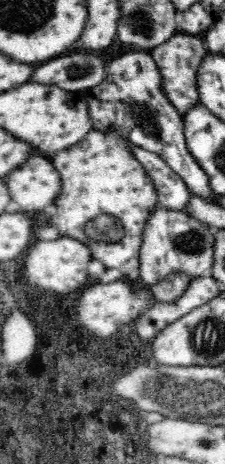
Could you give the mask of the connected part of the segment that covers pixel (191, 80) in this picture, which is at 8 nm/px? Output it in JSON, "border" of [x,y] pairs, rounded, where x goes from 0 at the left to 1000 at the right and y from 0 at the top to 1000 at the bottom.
{"border":[[[787,71],[742,91],[693,99],[689,108],[662,112],[662,121],[684,125],[720,159],[720,194],[756,211],[760,224],[813,248],[867,220],[889,216],[876,198],[876,142],[893,138],[902,116],[920,114],[911,91],[871,75]]]}

